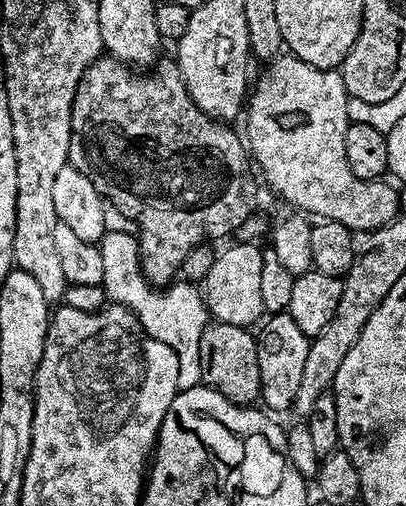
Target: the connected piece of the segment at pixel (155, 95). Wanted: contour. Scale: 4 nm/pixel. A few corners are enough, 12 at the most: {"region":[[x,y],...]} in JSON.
{"region":[[98,57],[69,165],[138,225],[142,275],[258,202],[247,143],[177,61]]}

